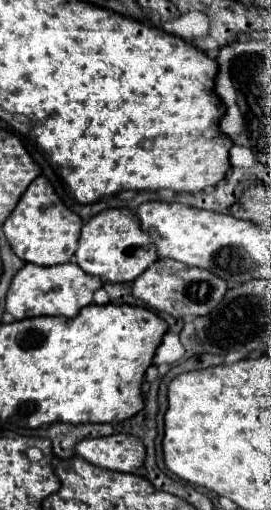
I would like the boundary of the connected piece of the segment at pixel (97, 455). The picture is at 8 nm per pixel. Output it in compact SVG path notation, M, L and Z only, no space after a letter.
M119 433L97 439L83 439L77 445L77 455L89 463L123 473L135 473L145 461L145 445L139 437Z

